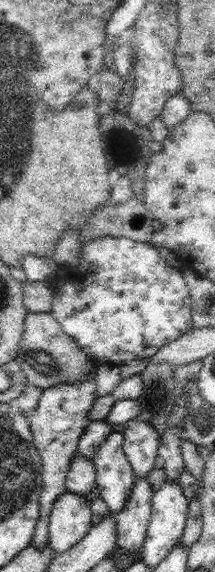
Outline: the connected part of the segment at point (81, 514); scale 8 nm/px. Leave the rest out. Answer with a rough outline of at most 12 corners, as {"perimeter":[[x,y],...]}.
{"perimeter":[[67,490],[55,500],[48,544],[68,551],[92,529],[91,504]]}

